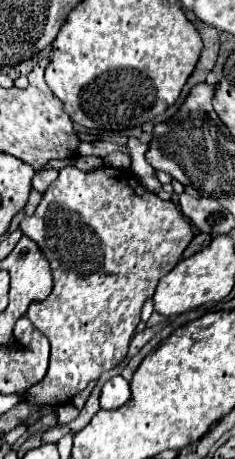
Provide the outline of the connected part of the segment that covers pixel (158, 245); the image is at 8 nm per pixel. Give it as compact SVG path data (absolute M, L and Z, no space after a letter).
M72 165L64 167L58 175L58 179L46 189L38 209L30 215L30 217L24 217L24 221L20 223L20 229L24 231L24 235L28 235L32 241L36 241L42 249L42 253L48 257L50 261L50 267L52 267L52 277L54 277L54 289L52 293L48 295L48 299L44 301L36 301L34 305L28 307L28 313L26 317L30 319L30 323L48 337L50 345L52 345L52 355L50 355L50 367L48 367L48 373L46 377L32 385L30 389L26 389L26 397L24 397L24 403L30 405L30 407L58 407L58 403L68 403L72 401L80 391L86 389L86 385L90 381L98 381L98 377L116 367L120 361L124 361L126 353L128 353L128 345L134 337L134 331L136 331L136 325L140 323L140 311L142 311L142 305L148 297L154 295L154 289L158 285L158 281L170 273L170 269L180 261L182 257L182 251L188 247L188 243L192 241L194 237L194 231L192 231L192 225L184 219L184 215L180 213L180 209L172 203L172 201L162 201L156 193L148 191L144 185L140 185L140 181L136 179L136 175L130 171L130 169L112 169L112 167L98 167L94 171L80 171Z

